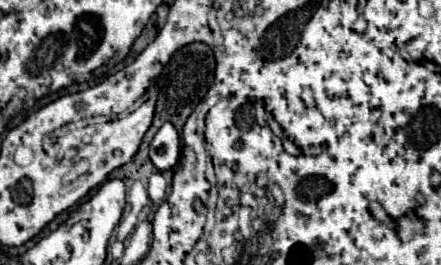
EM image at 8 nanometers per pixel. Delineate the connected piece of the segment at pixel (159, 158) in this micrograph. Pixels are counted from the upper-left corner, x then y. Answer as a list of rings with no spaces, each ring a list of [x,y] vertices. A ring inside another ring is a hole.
[[[164,122],[150,142],[150,160],[158,170],[172,170],[180,158],[180,136],[172,122]]]

